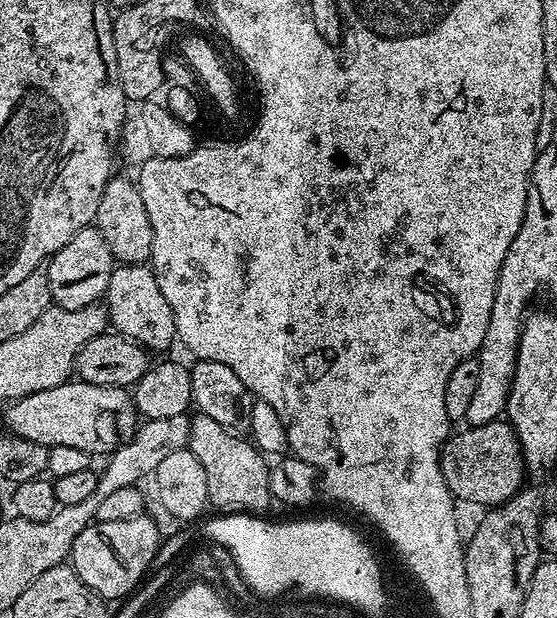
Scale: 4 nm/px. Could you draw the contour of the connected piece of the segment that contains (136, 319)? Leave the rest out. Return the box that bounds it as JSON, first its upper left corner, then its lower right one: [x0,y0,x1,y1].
[103,264,177,350]

